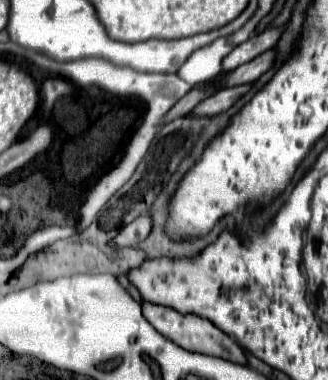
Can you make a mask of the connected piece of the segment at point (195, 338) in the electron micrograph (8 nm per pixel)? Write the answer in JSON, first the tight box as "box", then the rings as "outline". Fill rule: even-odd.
{"box":[143,300,247,364],"outline":[[[143,300],[143,316],[163,334],[167,336],[169,340],[173,340],[175,344],[191,350],[191,352],[201,352],[201,354],[209,354],[209,356],[219,356],[219,358],[225,358],[225,360],[231,360],[231,362],[239,362],[239,364],[247,364],[245,360],[245,354],[241,350],[241,346],[231,338],[227,336],[223,330],[219,330],[211,320],[207,318],[201,318],[197,314],[181,314],[177,312],[175,308],[169,308],[169,306],[161,306],[161,304],[151,304],[147,300]]]}

